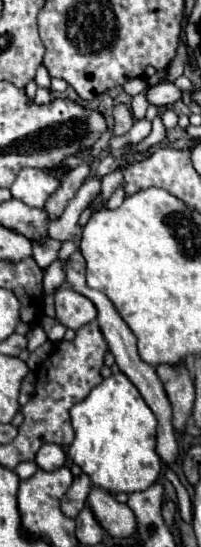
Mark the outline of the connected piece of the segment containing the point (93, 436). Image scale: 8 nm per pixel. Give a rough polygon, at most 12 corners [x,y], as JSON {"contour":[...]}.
{"contour":[[114,372],[70,410],[68,456],[108,492],[160,472],[156,416]]}

